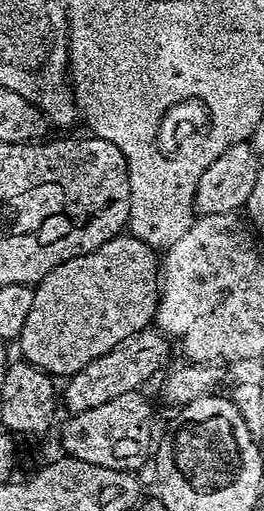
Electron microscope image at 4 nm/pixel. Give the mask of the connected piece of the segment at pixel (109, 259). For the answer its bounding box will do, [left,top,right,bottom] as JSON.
[19,234,159,378]

